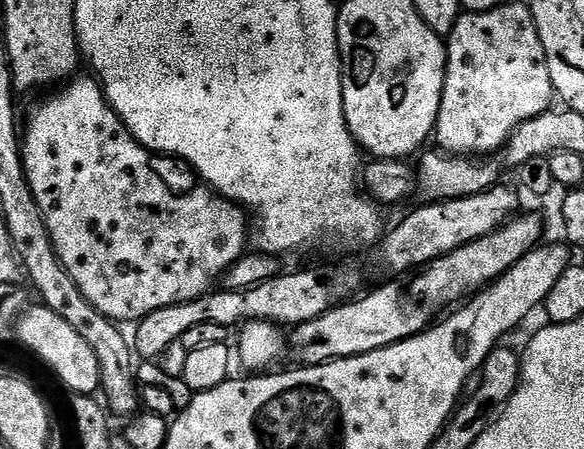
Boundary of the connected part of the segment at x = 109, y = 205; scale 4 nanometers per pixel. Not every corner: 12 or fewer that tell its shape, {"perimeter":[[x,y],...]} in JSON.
{"perimeter":[[72,78],[23,168],[59,261],[120,325],[208,294],[238,203]]}

